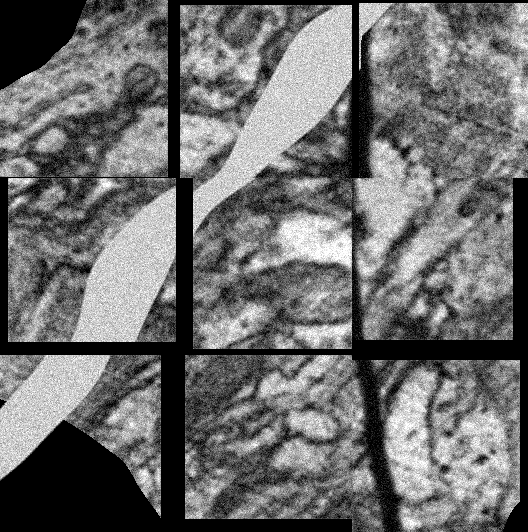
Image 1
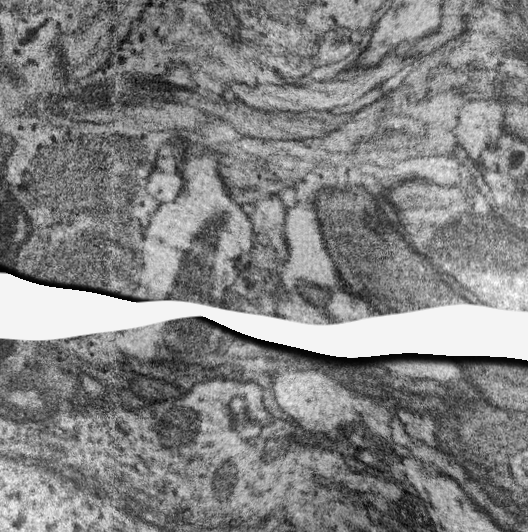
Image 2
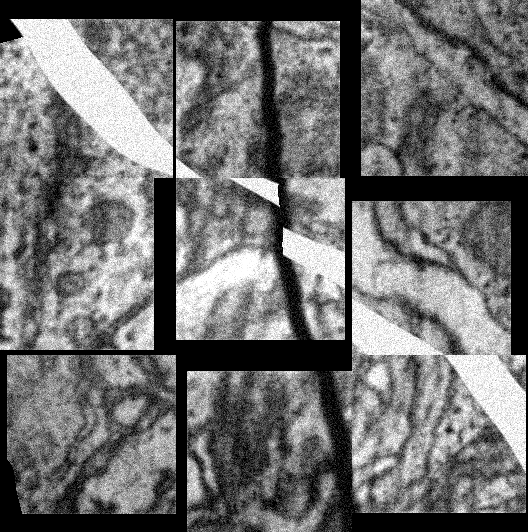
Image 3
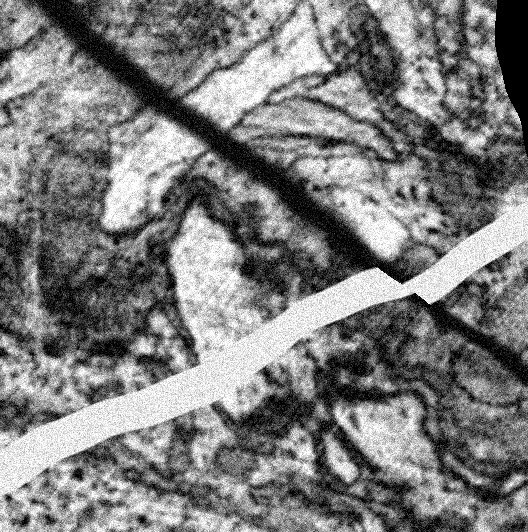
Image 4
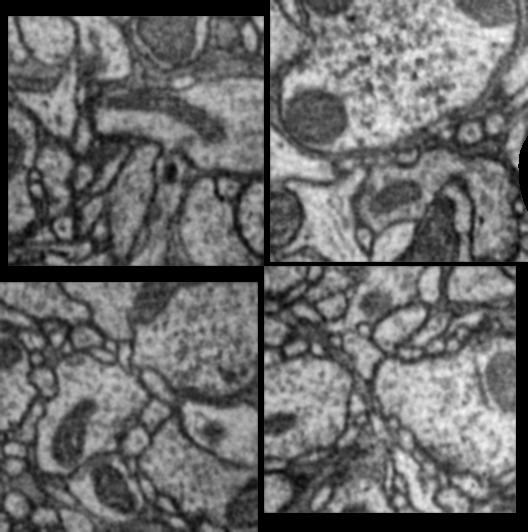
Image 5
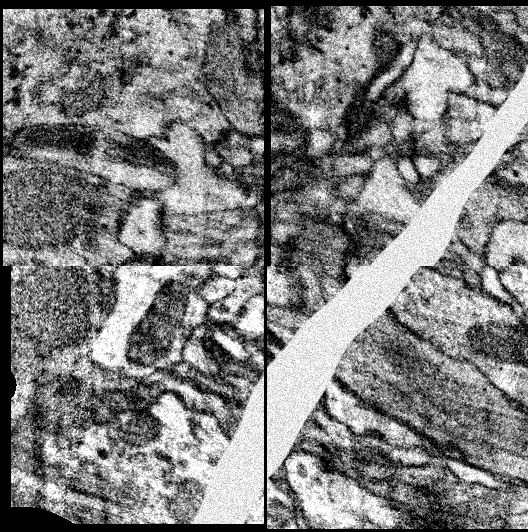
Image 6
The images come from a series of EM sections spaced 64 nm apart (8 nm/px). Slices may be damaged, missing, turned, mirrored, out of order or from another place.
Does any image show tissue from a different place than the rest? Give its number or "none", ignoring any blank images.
5

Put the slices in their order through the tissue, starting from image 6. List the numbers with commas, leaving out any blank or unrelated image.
6, 2, 1, 3, 4

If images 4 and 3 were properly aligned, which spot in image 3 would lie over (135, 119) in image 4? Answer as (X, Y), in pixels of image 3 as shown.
(392, 170)

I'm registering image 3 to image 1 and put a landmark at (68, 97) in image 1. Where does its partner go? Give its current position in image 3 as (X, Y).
(79, 372)

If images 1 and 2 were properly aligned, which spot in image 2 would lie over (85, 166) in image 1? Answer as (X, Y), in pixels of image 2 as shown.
(380, 412)

